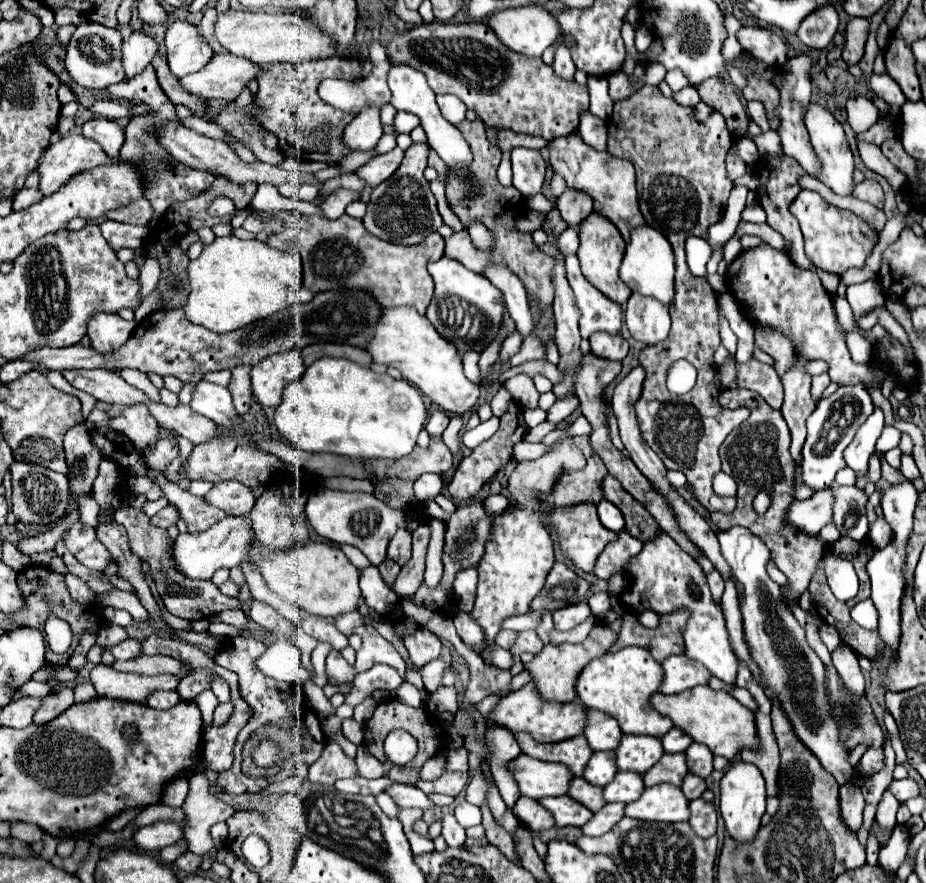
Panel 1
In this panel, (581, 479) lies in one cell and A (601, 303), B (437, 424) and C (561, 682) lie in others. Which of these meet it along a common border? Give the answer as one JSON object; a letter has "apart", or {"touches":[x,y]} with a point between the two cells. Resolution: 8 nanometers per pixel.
{"A":"apart","B":"apart","C":"apart"}

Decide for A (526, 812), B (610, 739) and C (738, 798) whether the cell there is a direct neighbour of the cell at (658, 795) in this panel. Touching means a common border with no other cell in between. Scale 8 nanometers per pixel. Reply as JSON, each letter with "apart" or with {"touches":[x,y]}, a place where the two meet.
{"A":"apart","B":"apart","C":"apart"}

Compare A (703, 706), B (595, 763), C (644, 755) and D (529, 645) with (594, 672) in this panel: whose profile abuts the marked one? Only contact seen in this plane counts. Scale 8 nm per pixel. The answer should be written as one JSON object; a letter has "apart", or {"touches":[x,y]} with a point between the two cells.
{"A":{"touches":[658,711]},"B":"apart","C":{"touches":[642,734]},"D":"apart"}

